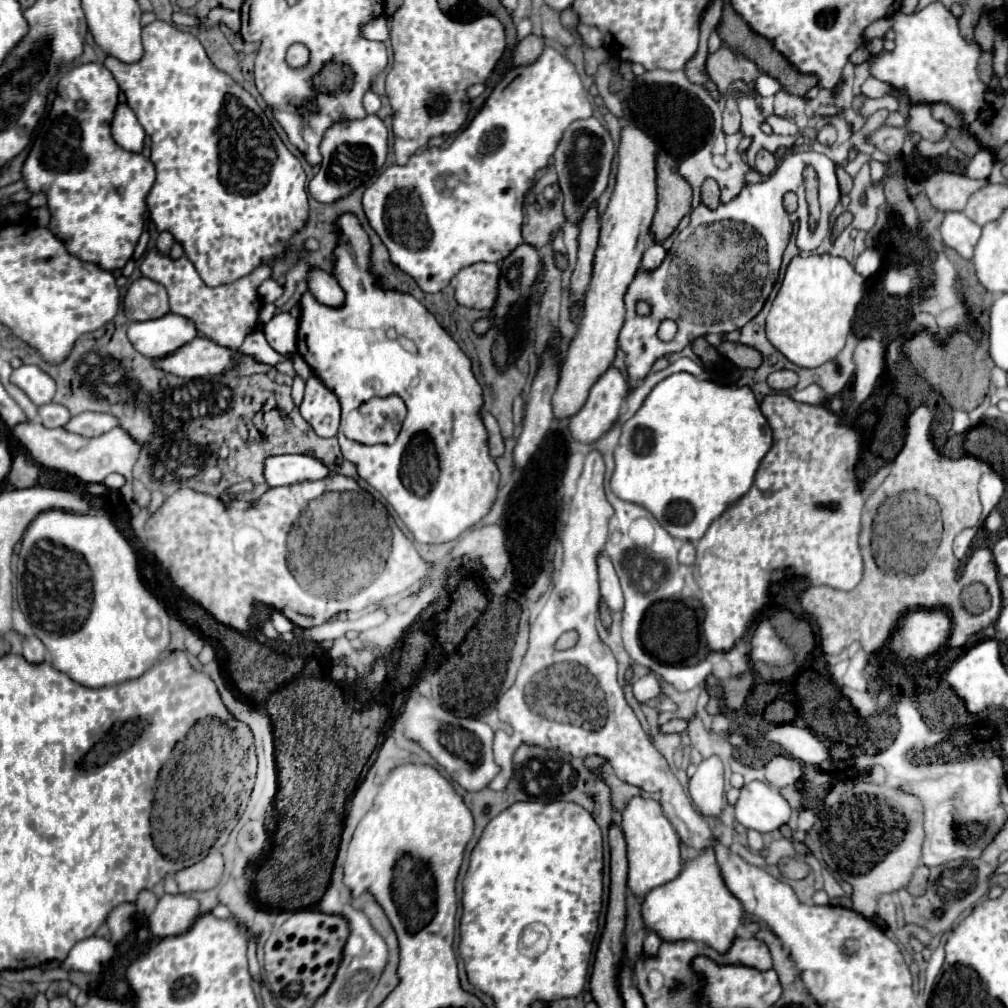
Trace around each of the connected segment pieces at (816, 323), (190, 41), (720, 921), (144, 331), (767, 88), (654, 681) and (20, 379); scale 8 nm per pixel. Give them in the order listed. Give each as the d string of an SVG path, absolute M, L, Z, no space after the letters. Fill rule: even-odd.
M798 255L790 261L780 291L772 301L766 317L766 337L794 365L820 367L842 351L862 295L864 279L844 257Z
M154 21L154 23L150 23L150 25L146 25L142 29L142 43L144 43L144 57L138 63L130 63L128 65L128 63L122 63L122 61L118 61L114 57L106 57L104 65L116 77L120 89L126 95L126 103L134 109L138 123L144 127L146 135L152 141L150 143L150 149L152 149L150 159L152 159L152 163L156 167L156 183L154 183L154 187L150 189L150 193L146 197L150 219L156 225L158 233L162 233L162 231L172 233L174 241L178 241L184 247L186 257L194 263L196 271L200 273L202 281L208 287L218 287L218 285L224 285L224 283L234 283L236 279L250 275L256 267L284 257L292 235L298 233L298 231L302 231L306 227L308 213L310 213L308 191L306 191L306 173L302 169L302 163L286 149L286 145L282 143L282 139L278 137L278 133L270 125L268 117L264 115L264 111L260 109L260 105L256 103L256 99L242 85L238 85L230 75L218 71L210 63L204 47L202 47L202 43L192 33L178 31L174 25L168 25L164 21Z
M706 849L698 859L686 861L682 873L674 881L652 889L644 897L642 917L646 929L656 931L664 941L702 941L724 953L736 937L738 925L744 921L744 907L726 889L714 859L714 851Z
M168 313L160 319L132 323L128 329L128 339L138 353L152 361L160 361L182 345L190 343L198 335L192 321L186 317Z
M760 73L760 75L756 77L756 81L754 81L754 87L756 87L756 95L758 95L758 97L776 95L776 93L782 89L782 87L780 87L780 83L778 83L776 79L772 79L772 77L764 75L764 73Z
M648 671L648 675L640 677L632 689L634 689L634 697L638 702L644 703L653 697L662 695L662 677L656 671Z
M22 365L14 369L10 381L16 387L20 387L34 405L46 405L54 399L56 393L54 379L36 365Z

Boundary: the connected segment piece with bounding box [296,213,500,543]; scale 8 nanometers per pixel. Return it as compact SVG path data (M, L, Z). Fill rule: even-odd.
M356 213L338 215L336 225L340 229L340 237L334 247L332 277L340 283L346 297L340 307L328 307L322 305L316 297L312 297L310 291L302 295L302 299L298 301L298 353L318 375L318 379L338 397L342 405L342 415L348 415L352 409L360 407L372 397L388 397L396 393L406 401L408 415L400 431L400 441L396 441L394 445L360 445L356 441L348 441L344 433L338 433L342 455L356 465L358 475L366 483L370 483L376 491L386 497L386 501L394 507L394 511L400 515L400 519L412 531L418 543L454 541L490 511L500 479L498 467L490 457L488 433L480 417L484 405L482 387L472 373L470 359L456 345L456 341L440 327L434 315L412 295L402 293L398 289L384 289L380 285L380 275L372 271L372 243L368 233L362 229Z

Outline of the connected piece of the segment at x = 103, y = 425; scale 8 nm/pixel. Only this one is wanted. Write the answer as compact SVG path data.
M80 413L80 415L74 415L64 425L66 431L82 437L100 437L114 427L116 427L116 419L108 417L106 413Z

